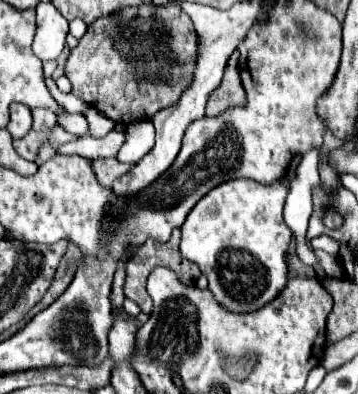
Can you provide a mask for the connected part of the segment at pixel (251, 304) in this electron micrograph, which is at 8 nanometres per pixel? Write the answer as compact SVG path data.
M229 180L219 188L213 188L195 204L189 212L185 224L181 226L181 246L179 254L185 254L187 260L195 262L199 270L209 280L209 290L215 300L231 312L253 312L269 304L287 284L287 264L283 264L283 256L291 242L291 230L283 220L283 206L289 188L281 182L263 186L255 180Z

